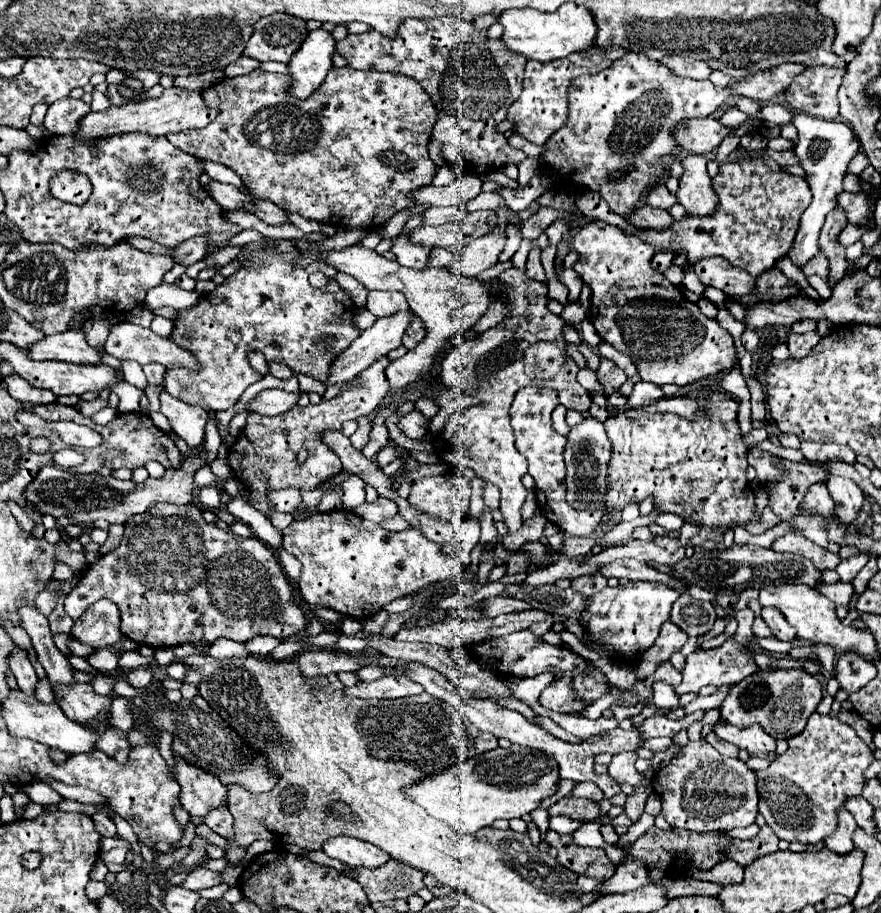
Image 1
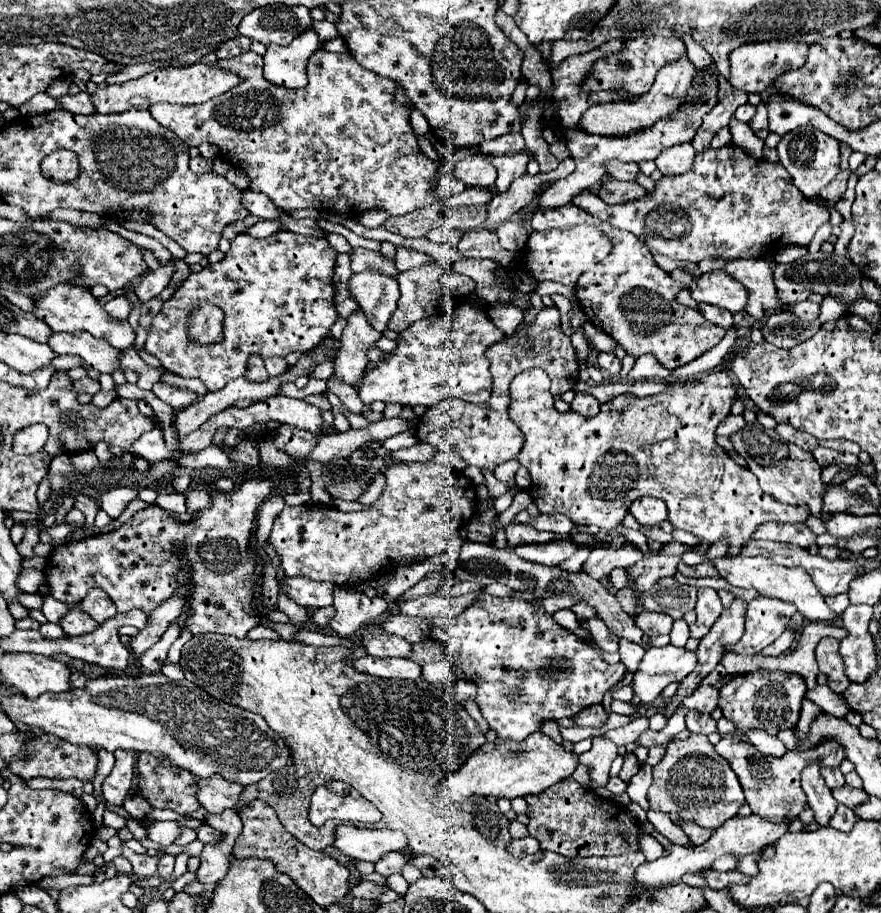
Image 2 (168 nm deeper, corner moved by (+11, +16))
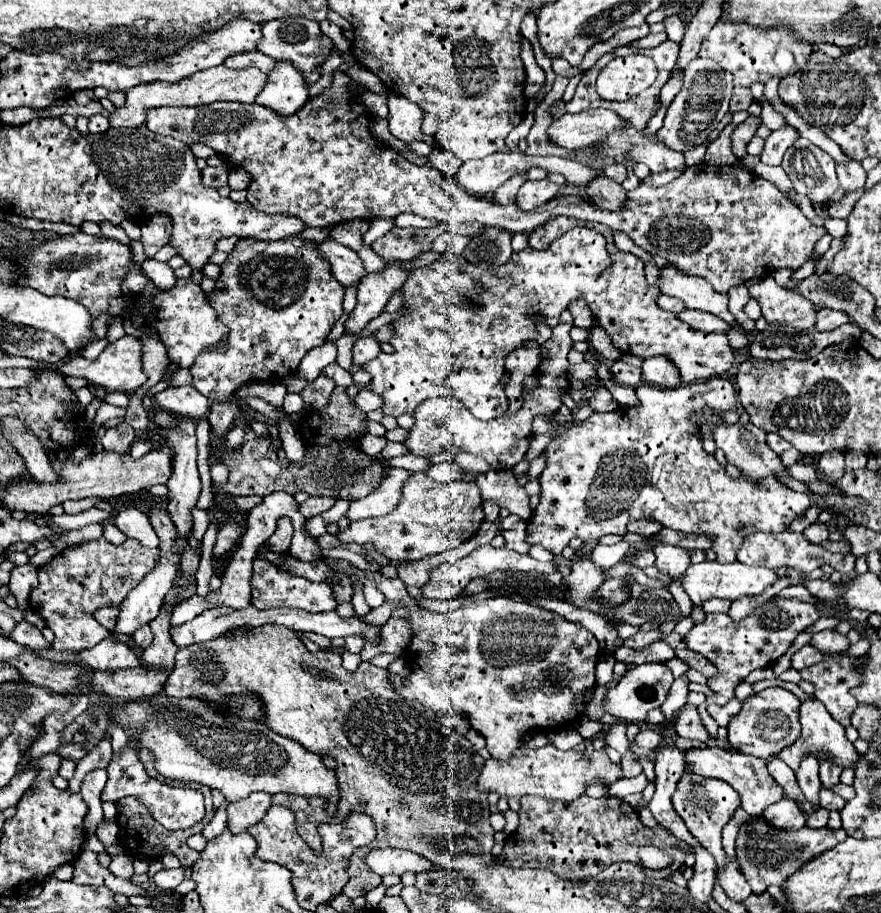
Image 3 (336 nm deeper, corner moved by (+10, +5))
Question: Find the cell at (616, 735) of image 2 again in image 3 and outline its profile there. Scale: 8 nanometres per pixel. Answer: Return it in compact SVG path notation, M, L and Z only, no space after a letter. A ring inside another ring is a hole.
M643 727L641 731L639 731L639 735L637 735L637 745L641 745L641 747L645 747L645 749L655 749L657 747L657 743L659 743L659 739L661 739L661 735L655 731L655 729L647 729L647 727Z

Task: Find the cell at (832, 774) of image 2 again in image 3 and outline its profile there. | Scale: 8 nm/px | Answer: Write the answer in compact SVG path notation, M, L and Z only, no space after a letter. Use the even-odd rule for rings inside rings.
M823 759L823 761L819 761L819 767L821 767L821 783L823 783L827 789L839 781L839 775L841 775L841 771L843 771L841 765L835 765L833 761Z

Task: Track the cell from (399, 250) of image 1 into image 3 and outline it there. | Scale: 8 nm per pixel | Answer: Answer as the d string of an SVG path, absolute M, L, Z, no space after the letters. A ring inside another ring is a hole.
M589 227L567 231L563 237L553 241L547 251L525 247L523 251L513 253L505 265L495 269L473 267L461 255L441 255L435 263L415 269L401 287L405 315L389 323L395 331L389 341L395 351L379 353L363 367L371 375L369 389L383 397L383 413L394 417L411 415L419 403L431 397L455 397L481 421L501 417L509 407L509 399L503 391L507 375L505 359L509 353L525 347L525 341L535 341L539 319L549 327L559 325L561 311L565 311L571 301L579 299L607 267L609 255L605 249L605 237Z

